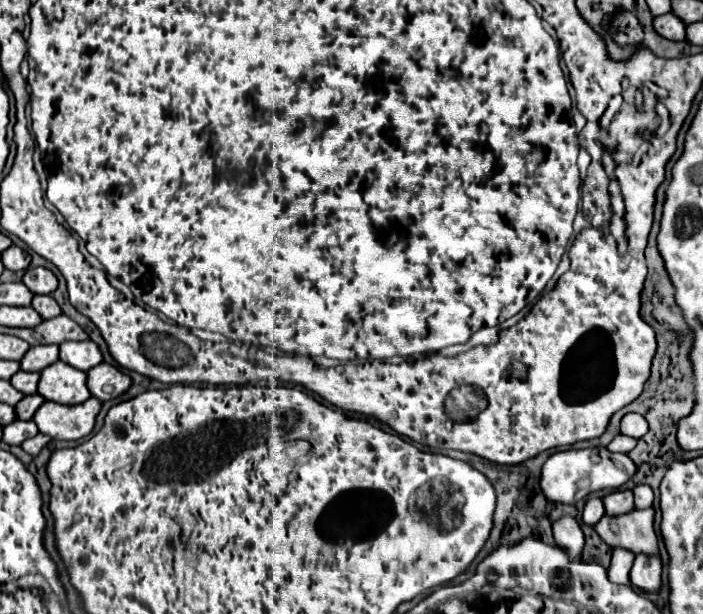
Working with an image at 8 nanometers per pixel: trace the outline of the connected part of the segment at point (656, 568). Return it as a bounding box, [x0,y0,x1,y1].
[630,555,662,593]

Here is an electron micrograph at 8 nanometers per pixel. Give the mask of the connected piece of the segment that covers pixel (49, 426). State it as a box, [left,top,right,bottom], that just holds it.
[34,397,102,441]

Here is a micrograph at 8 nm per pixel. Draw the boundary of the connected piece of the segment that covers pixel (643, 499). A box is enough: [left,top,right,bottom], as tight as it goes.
[632,485,654,509]

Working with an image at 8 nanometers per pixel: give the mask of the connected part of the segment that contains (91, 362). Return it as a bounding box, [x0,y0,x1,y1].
[60,341,102,371]

